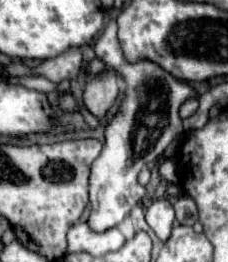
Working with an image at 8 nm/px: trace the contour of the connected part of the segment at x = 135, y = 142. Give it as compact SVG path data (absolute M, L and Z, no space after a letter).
M109 21L95 43L95 55L111 69L115 69L127 81L127 93L121 105L121 111L105 127L105 147L91 169L91 215L87 225L95 233L105 233L119 225L129 211L143 199L145 187L137 183L137 173L149 161L159 159L165 147L183 131L179 107L185 99L193 97L193 89L187 83L177 81L173 75L163 71L151 61L127 63L117 41L117 21Z

